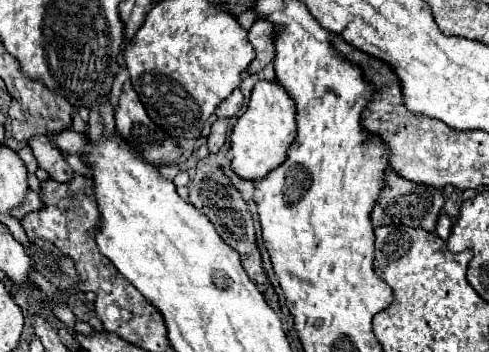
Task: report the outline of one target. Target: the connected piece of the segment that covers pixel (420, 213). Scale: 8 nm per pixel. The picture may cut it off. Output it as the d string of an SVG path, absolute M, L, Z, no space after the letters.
M388 169L386 187L384 187L384 193L380 195L380 201L372 213L372 221L374 221L374 227L408 225L408 227L422 227L426 231L434 231L442 207L444 207L444 197L442 197L440 189L408 181L408 179L400 177L398 173L392 173L392 169Z

